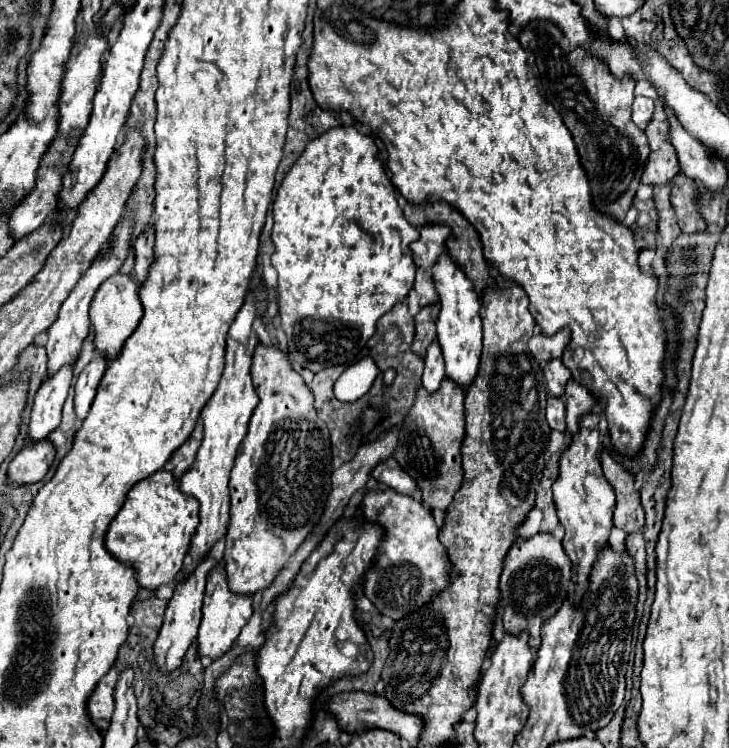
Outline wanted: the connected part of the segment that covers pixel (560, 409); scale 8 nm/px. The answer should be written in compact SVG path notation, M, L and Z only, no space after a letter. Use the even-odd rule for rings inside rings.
M559 398L547 400L547 422L553 430L565 432L565 406Z

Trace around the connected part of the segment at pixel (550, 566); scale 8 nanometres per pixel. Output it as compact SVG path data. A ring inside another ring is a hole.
M539 532L533 538L515 544L503 564L499 590L503 606L503 626L509 634L521 634L523 630L529 632L529 646L539 648L541 646L541 626L547 618L551 618L567 600L567 590L571 588L571 560L565 554L559 540L553 538L553 534Z

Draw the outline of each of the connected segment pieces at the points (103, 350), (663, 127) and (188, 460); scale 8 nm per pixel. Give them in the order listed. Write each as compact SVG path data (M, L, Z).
M117 274L115 278L109 278L107 282L103 282L103 286L99 286L95 294L95 302L91 302L91 324L95 332L93 344L95 344L95 350L107 362L117 358L125 340L131 336L131 330L135 330L135 326L139 324L139 314L143 314L143 310L139 306L137 290L139 290L139 284L133 282L131 276Z
M651 120L645 128L645 134L651 146L651 154L649 160L645 162L645 172L641 176L641 182L651 186L667 184L679 172L677 152L669 140L669 122Z
M197 422L197 426L195 426L193 434L189 436L189 440L187 440L181 448L177 448L177 450L173 452L171 464L173 464L173 476L175 476L175 478L181 478L181 476L191 468L191 464L193 464L193 460L195 460L195 454L197 454L197 450L199 450L201 430L203 430L203 426L201 426L201 422Z

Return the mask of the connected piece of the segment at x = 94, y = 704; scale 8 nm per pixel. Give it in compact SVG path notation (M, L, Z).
M103 678L95 692L91 694L89 698L89 716L91 720L95 722L95 726L99 726L101 732L105 732L109 728L109 722L111 722L111 714L115 710L115 698L113 698L115 690L113 690L113 684L107 682L107 678Z

